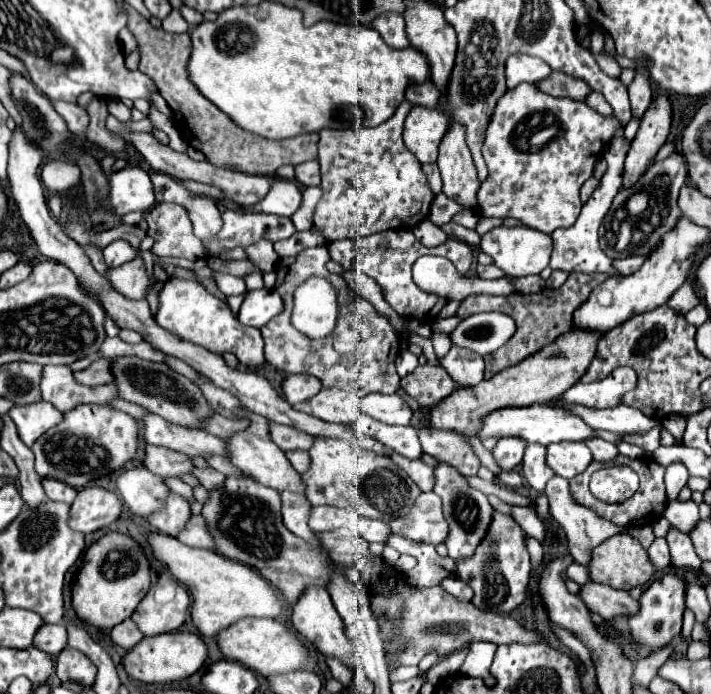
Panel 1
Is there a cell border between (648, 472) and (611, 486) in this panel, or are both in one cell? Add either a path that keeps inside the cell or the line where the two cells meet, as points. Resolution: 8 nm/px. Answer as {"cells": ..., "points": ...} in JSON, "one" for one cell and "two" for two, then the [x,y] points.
{"cells":"two","points":[[594,495],[597,499],[601,499],[601,501],[615,504],[630,499],[637,492],[640,485],[637,473],[628,465],[615,464]]}

